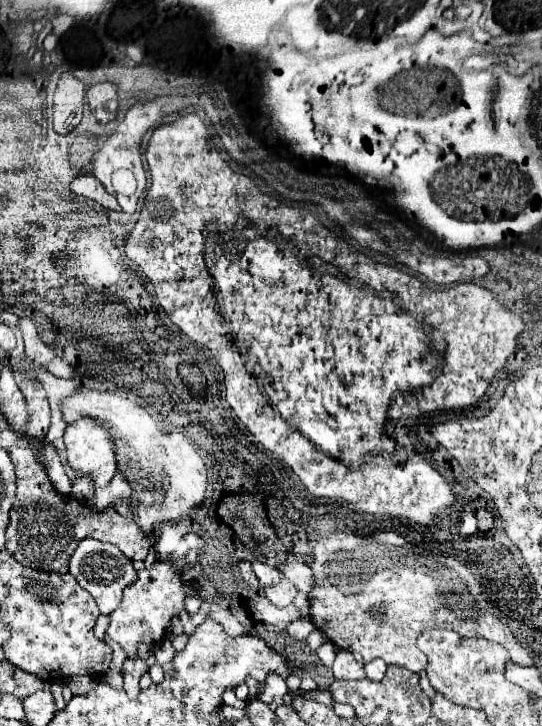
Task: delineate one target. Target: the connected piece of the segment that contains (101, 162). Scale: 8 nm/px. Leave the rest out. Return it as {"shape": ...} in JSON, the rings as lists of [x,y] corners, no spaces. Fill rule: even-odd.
{"shape":[[[153,100],[135,104],[133,108],[127,110],[123,122],[119,122],[117,132],[107,138],[107,142],[103,144],[103,148],[101,148],[101,150],[97,152],[97,156],[95,156],[95,162],[93,162],[91,172],[93,172],[95,178],[105,186],[105,190],[107,190],[109,194],[117,196],[117,202],[119,202],[121,210],[127,212],[127,214],[133,214],[133,212],[137,210],[137,200],[139,200],[139,196],[141,196],[141,192],[143,192],[143,188],[145,188],[145,168],[143,168],[143,162],[141,162],[141,140],[143,140],[145,132],[153,130],[163,116],[165,116],[165,114],[153,114]],[[119,168],[129,168],[129,170],[135,174],[135,178],[137,178],[137,192],[135,192],[133,196],[119,196],[119,194],[113,190],[113,186],[111,186],[111,174],[113,174],[115,170],[119,170]]]}

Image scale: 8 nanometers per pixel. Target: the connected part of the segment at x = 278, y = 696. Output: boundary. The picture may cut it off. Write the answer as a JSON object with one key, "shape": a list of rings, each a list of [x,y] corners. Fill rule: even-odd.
{"shape":[[[269,674],[267,680],[261,684],[261,696],[257,696],[257,698],[259,698],[261,702],[265,702],[265,704],[271,704],[271,702],[283,704],[283,696],[285,696],[287,692],[289,692],[289,690],[287,690],[285,680],[283,680],[281,676],[277,676],[277,674]]]}

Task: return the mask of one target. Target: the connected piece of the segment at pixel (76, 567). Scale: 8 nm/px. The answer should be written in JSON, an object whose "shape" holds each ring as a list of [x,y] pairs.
{"shape":[[[91,538],[79,542],[79,546],[69,562],[69,574],[73,574],[75,580],[95,598],[101,614],[111,614],[121,602],[123,586],[129,586],[137,580],[133,562],[127,556],[123,556],[123,552],[119,552],[117,546],[105,544],[99,540],[91,540]]]}

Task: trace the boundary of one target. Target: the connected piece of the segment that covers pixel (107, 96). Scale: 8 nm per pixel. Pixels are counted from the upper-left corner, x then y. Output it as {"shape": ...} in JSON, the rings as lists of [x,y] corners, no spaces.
{"shape":[[[111,82],[95,84],[87,90],[87,100],[99,124],[109,124],[117,118],[117,88]]]}

